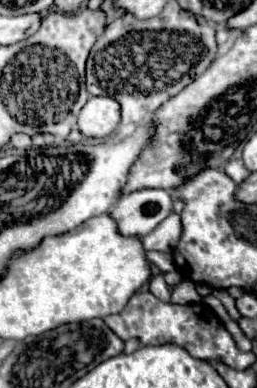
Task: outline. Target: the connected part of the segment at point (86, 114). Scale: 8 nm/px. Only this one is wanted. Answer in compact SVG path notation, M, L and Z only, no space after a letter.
M90 97L78 115L78 129L86 137L106 137L120 123L120 103L114 97Z

